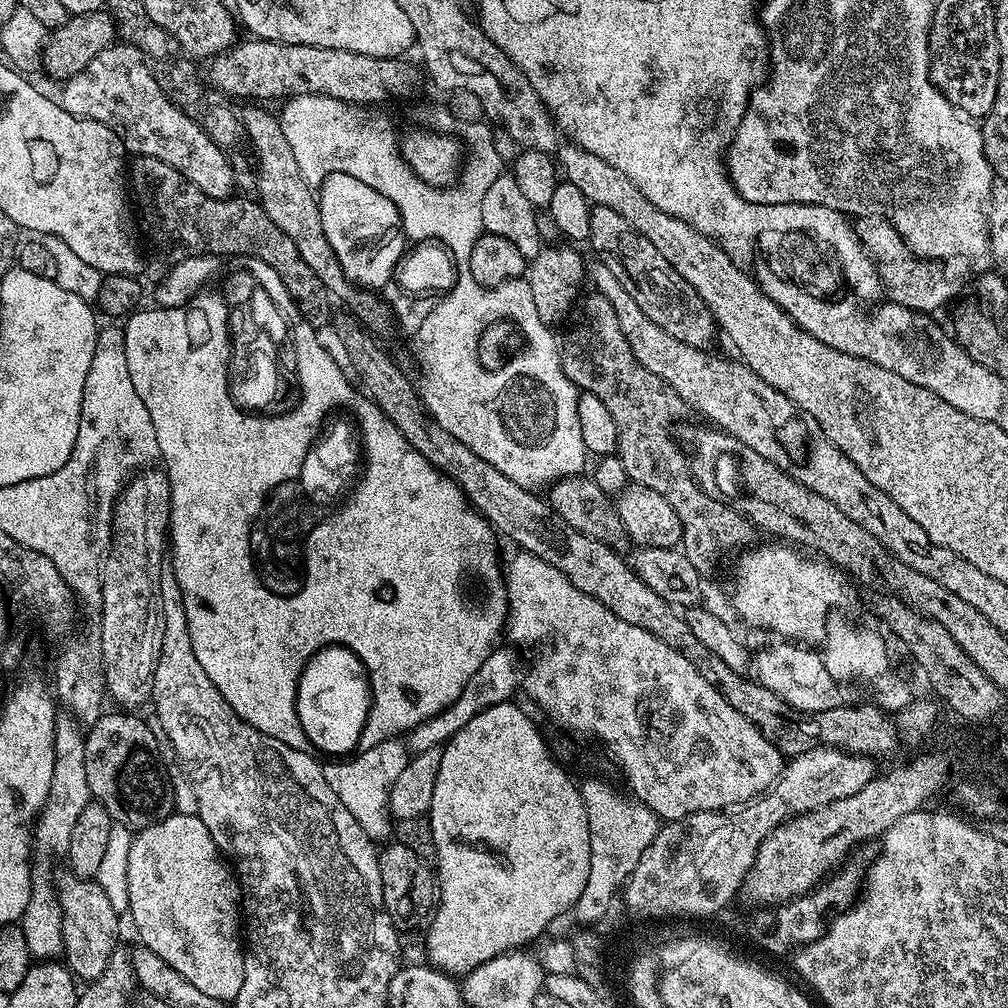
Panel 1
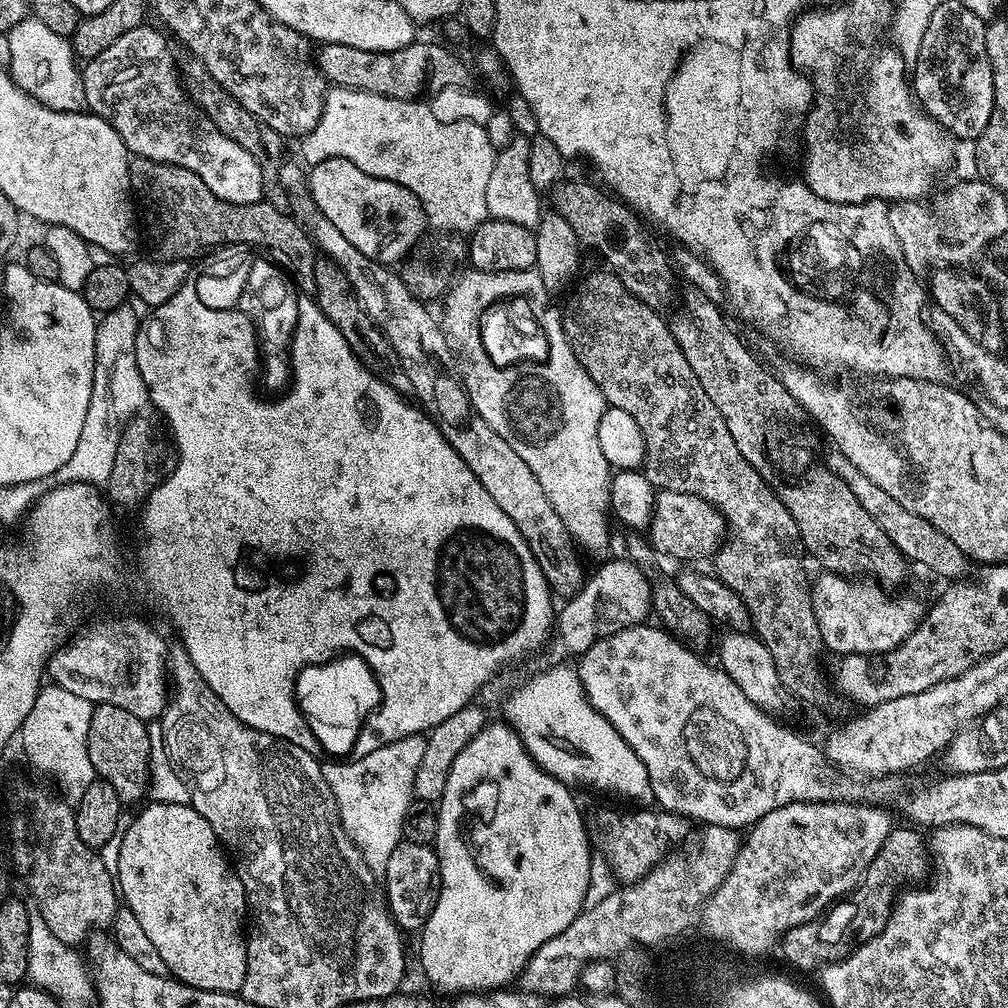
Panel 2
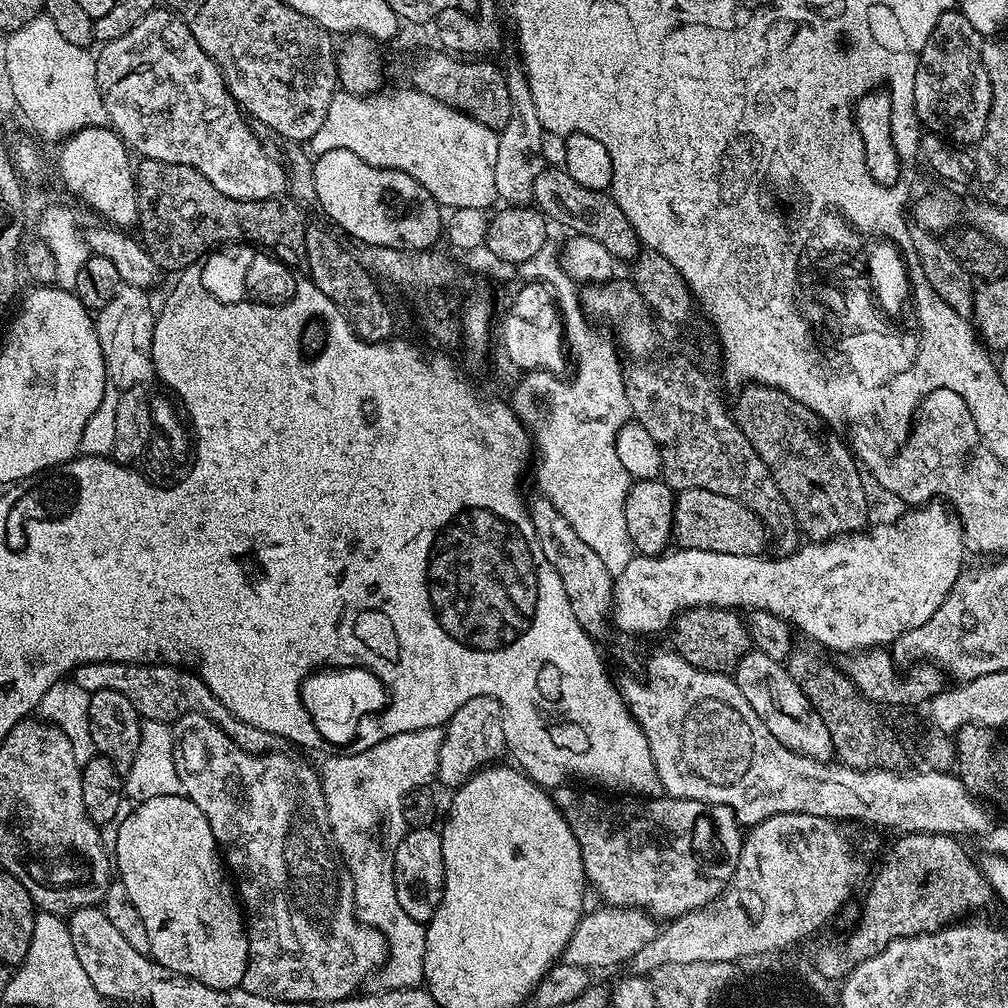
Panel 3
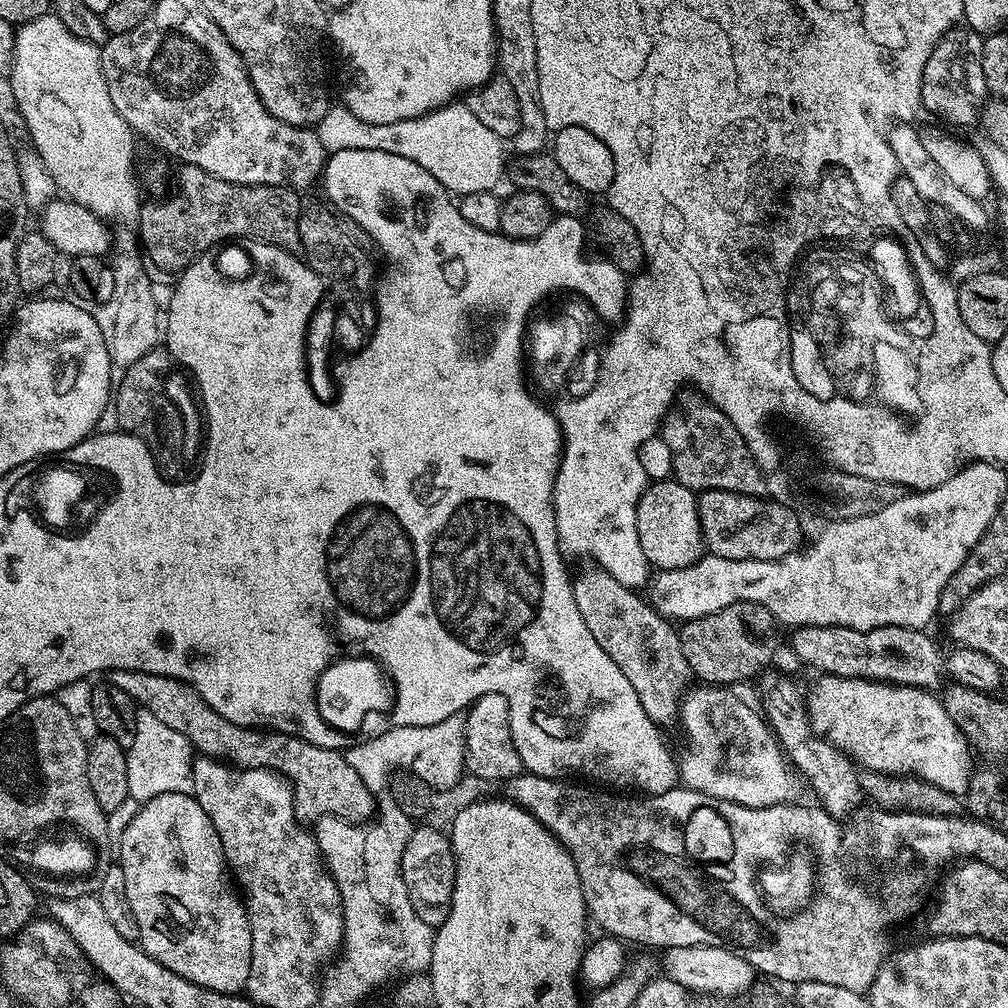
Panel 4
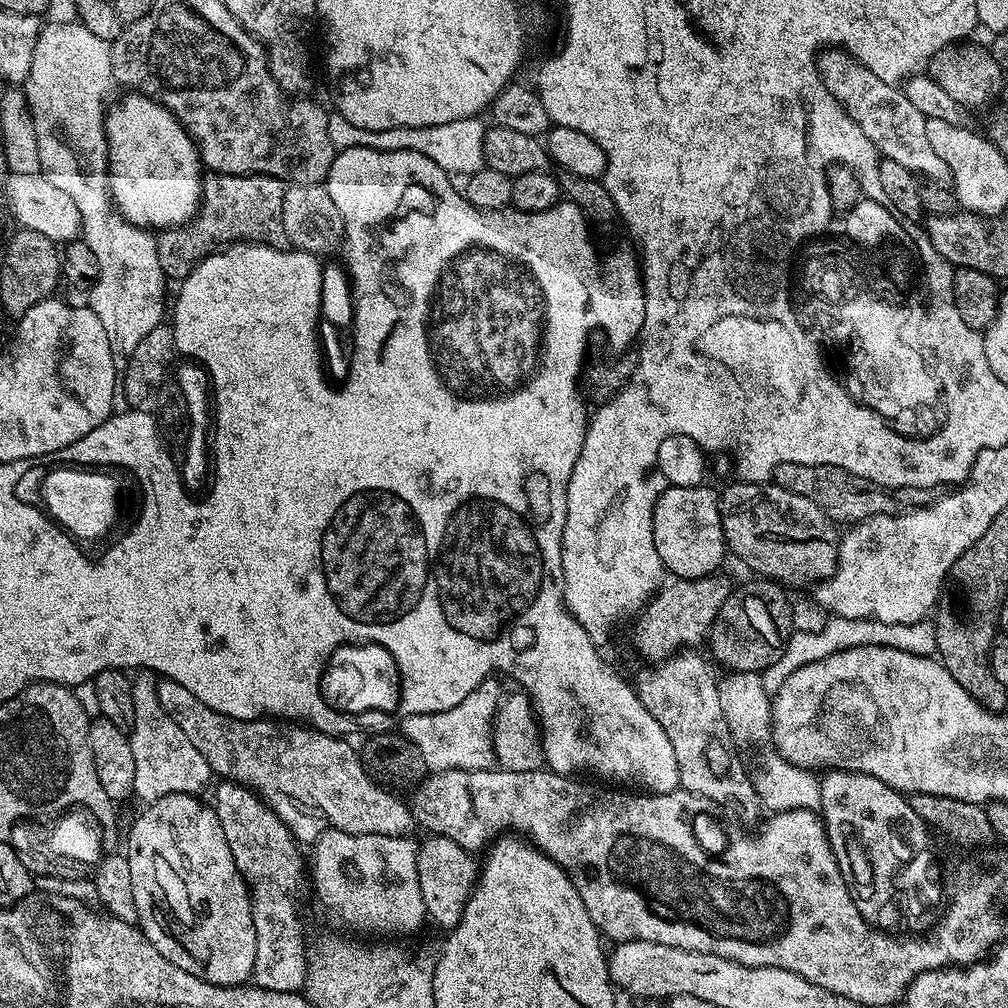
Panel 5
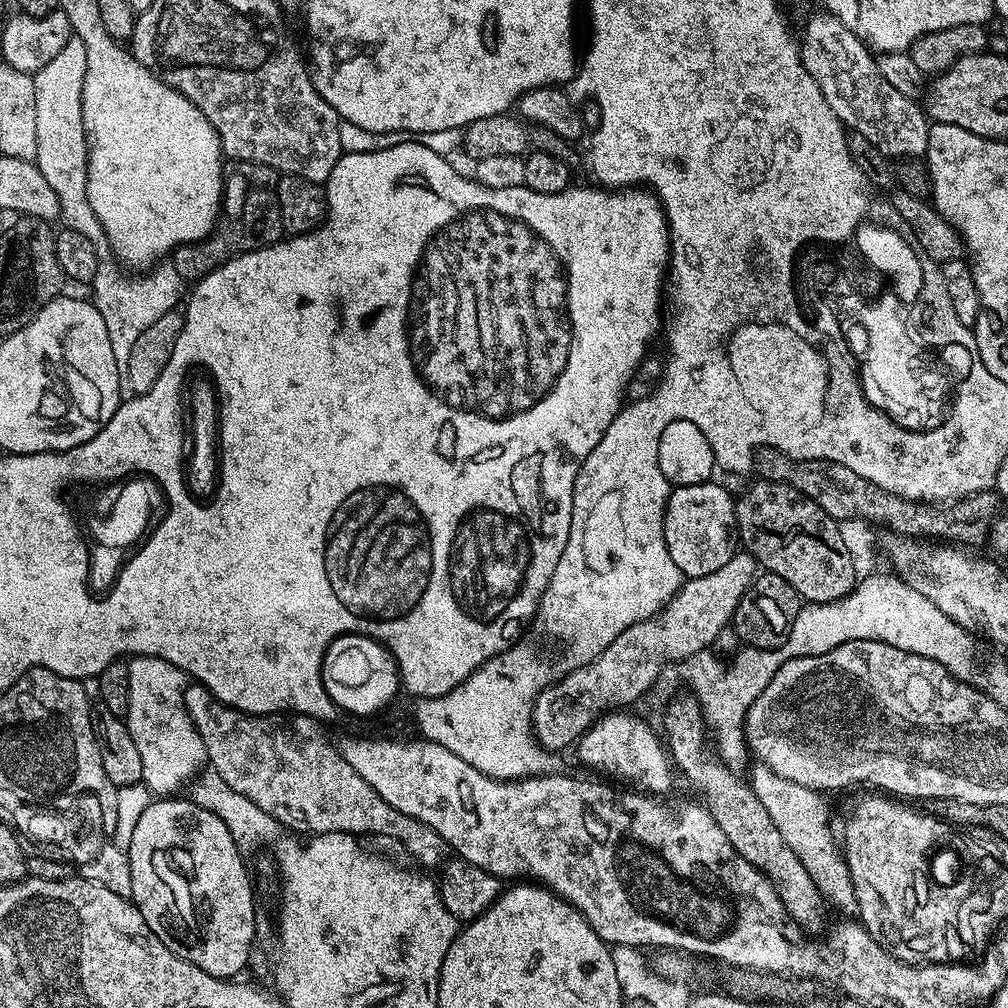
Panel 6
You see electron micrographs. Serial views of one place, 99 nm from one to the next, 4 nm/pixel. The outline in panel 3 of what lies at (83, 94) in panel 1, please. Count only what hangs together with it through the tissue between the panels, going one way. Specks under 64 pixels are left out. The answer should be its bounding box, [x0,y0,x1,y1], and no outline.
[95,6,288,200]

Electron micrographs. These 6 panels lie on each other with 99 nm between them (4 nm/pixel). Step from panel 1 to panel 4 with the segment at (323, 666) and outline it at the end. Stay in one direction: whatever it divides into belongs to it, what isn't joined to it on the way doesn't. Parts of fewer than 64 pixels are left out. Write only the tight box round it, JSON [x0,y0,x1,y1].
[316,657,392,733]

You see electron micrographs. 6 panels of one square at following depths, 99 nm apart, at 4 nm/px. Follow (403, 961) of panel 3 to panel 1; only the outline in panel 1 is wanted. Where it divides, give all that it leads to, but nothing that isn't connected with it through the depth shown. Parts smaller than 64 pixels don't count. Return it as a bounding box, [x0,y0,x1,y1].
[323,738,410,842]

